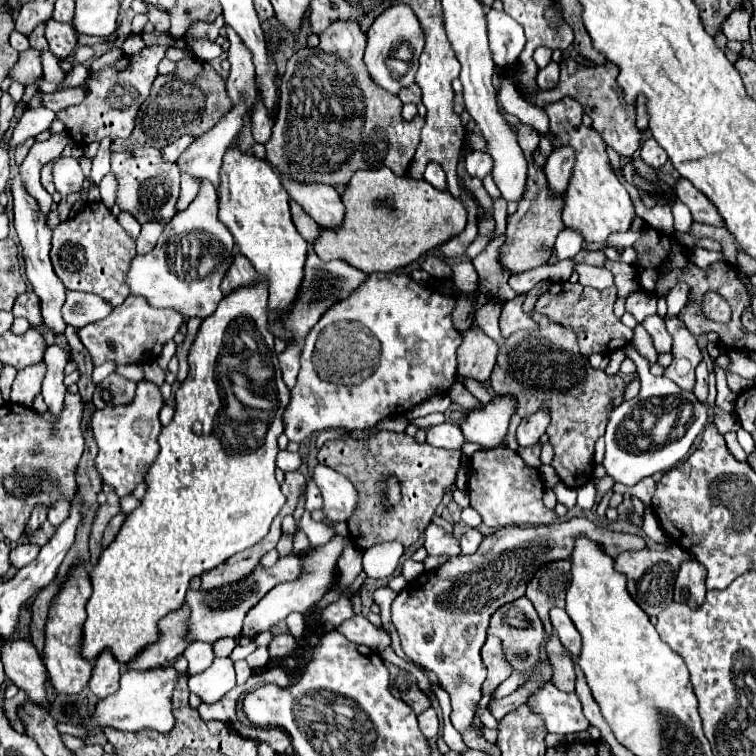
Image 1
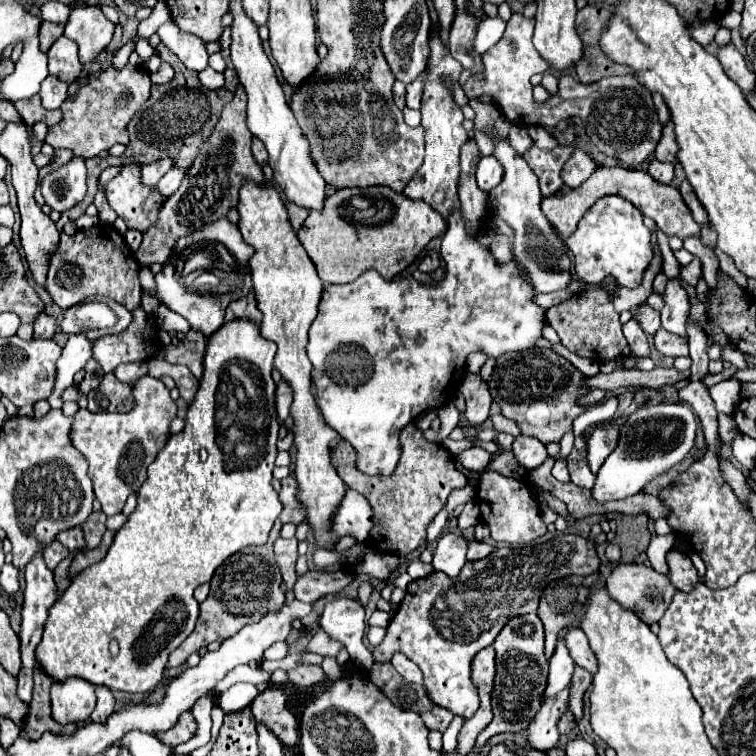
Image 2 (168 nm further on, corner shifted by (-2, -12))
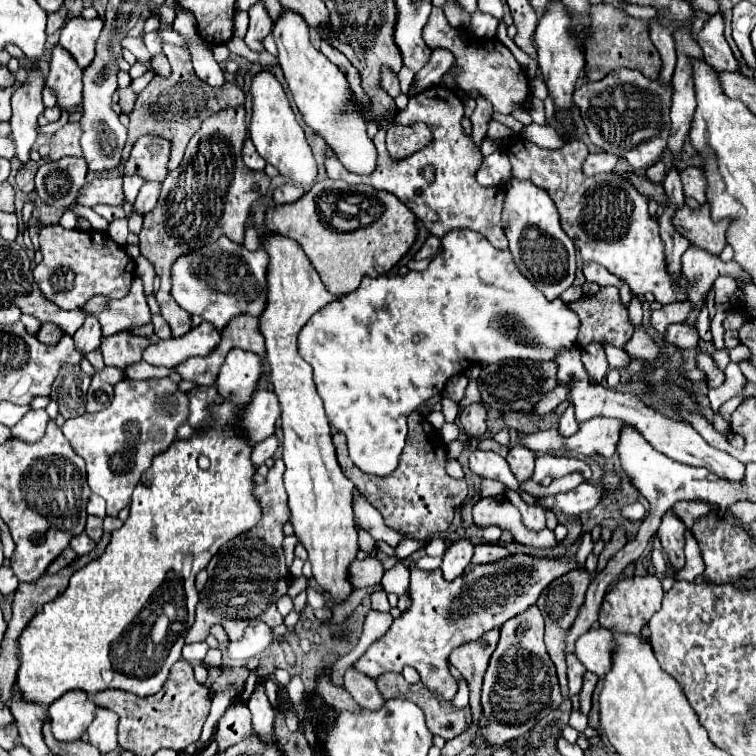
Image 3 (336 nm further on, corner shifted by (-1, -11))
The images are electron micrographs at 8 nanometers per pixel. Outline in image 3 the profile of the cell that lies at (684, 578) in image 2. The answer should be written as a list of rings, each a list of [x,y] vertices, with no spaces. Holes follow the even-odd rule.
[[[666,511],[666,515],[662,517],[660,529],[658,529],[658,539],[664,547],[664,551],[670,557],[670,565],[672,569],[678,573],[680,569],[684,569],[686,559],[684,559],[684,523],[672,513]]]

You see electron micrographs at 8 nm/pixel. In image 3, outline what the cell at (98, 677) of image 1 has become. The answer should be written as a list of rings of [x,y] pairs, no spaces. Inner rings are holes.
[[[98,707],[96,719],[88,727],[88,741],[96,745],[102,753],[110,753],[118,747],[116,731],[118,731],[118,715],[114,715],[114,711],[106,711],[106,707]]]

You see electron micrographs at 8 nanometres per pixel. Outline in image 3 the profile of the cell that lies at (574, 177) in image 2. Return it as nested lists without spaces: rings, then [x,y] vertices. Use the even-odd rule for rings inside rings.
[[[588,153],[588,157],[582,163],[582,173],[586,177],[594,177],[598,173],[612,173],[618,157],[612,153]]]

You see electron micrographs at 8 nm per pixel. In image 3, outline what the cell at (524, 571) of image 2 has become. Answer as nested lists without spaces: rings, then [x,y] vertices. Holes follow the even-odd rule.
[[[524,553],[508,555],[506,559],[500,559],[500,563],[468,565],[454,581],[446,581],[440,569],[420,571],[410,567],[412,575],[408,595],[412,597],[412,605],[394,619],[386,635],[374,641],[354,667],[376,679],[382,673],[402,671],[404,665],[410,665],[420,673],[424,687],[430,687],[430,691],[442,699],[452,701],[458,693],[458,681],[450,673],[450,651],[462,643],[482,639],[486,631],[502,627],[514,615],[530,609],[550,581],[570,573],[572,569],[578,569],[576,559],[532,557]]]

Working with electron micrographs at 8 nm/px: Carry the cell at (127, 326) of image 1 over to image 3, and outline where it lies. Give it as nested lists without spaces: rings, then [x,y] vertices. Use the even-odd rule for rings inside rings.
[[[120,331],[110,337],[102,337],[100,351],[104,355],[104,363],[126,369],[132,363],[142,361],[142,351],[150,345],[148,339],[134,335],[132,331]]]

